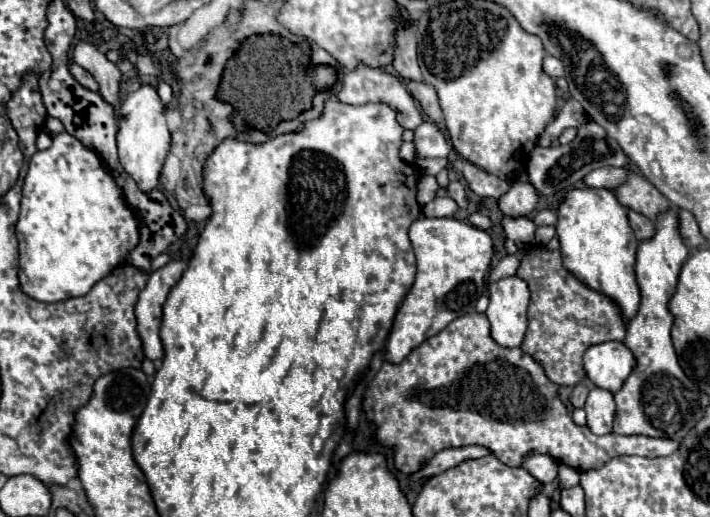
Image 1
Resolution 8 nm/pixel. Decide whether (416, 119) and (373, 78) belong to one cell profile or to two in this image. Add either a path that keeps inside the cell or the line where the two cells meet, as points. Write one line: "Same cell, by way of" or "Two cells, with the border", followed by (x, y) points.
Same cell, by way of (382, 83)

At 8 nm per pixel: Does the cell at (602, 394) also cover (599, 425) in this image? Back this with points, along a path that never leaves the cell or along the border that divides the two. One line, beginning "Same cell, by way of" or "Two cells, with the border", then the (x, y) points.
Same cell, by way of (592, 419)

